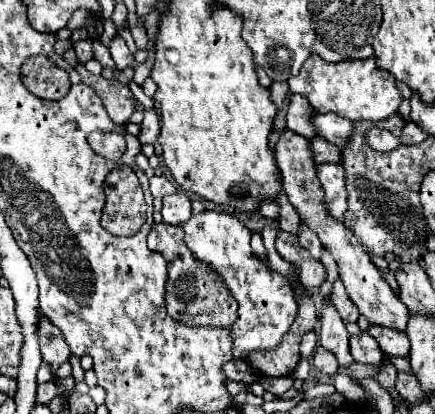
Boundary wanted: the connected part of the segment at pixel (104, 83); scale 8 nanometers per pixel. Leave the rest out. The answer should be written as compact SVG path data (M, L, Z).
M83 64L75 66L84 84L94 88L94 92L102 98L106 112L116 124L126 124L130 114L136 110L136 98L130 88L118 80L100 80L100 76L88 72Z

